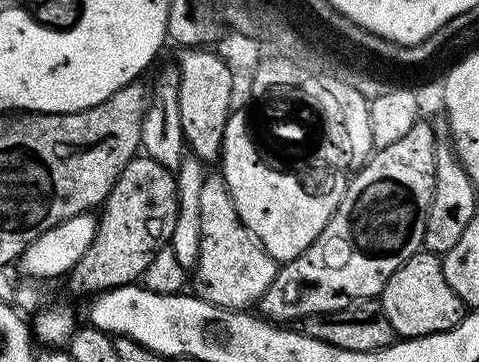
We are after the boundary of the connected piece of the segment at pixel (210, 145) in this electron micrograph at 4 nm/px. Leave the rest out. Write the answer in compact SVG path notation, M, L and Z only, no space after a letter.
M189 47L182 53L177 70L180 75L180 122L185 142L188 150L202 164L211 165L211 162L214 164L220 160L223 131L232 108L230 93L235 74L214 50Z

